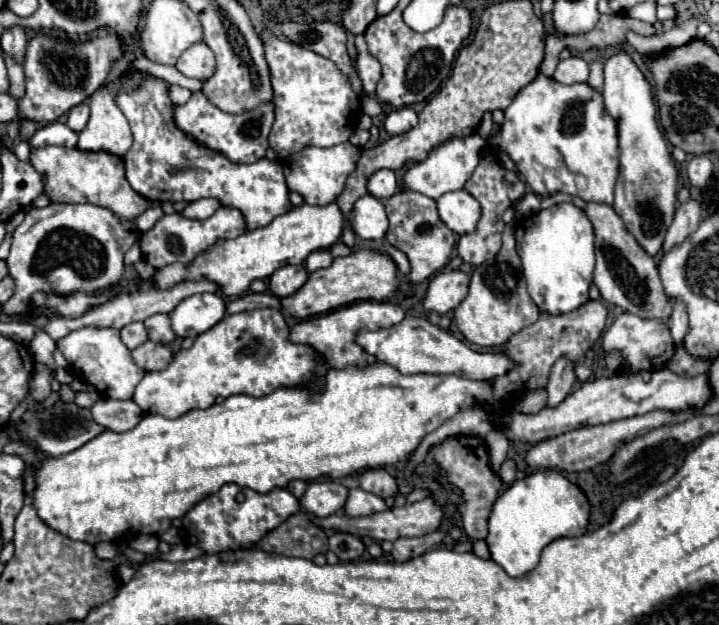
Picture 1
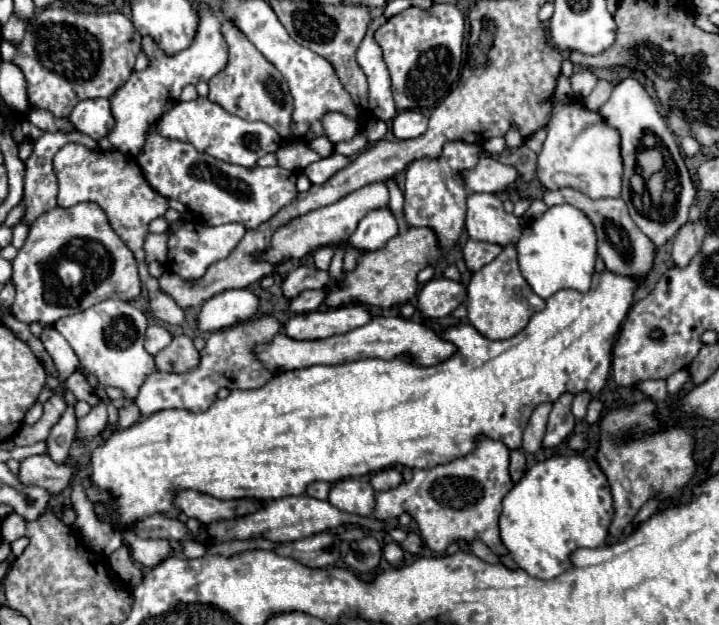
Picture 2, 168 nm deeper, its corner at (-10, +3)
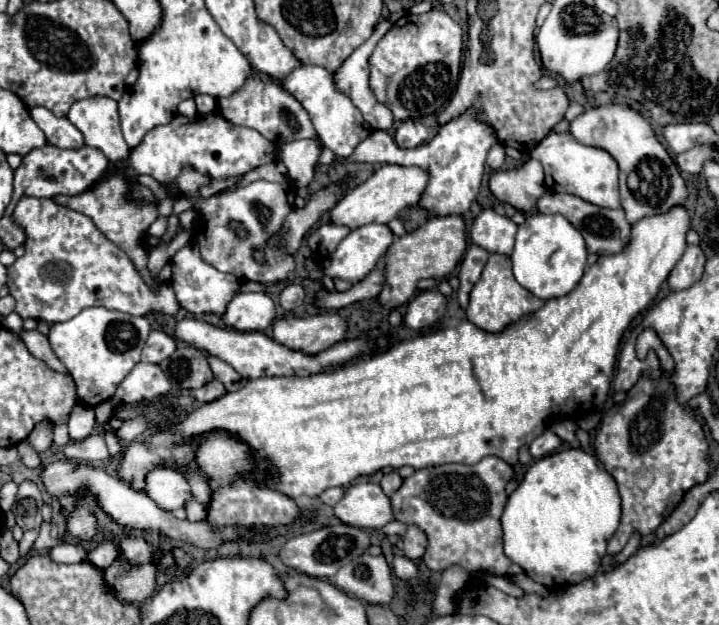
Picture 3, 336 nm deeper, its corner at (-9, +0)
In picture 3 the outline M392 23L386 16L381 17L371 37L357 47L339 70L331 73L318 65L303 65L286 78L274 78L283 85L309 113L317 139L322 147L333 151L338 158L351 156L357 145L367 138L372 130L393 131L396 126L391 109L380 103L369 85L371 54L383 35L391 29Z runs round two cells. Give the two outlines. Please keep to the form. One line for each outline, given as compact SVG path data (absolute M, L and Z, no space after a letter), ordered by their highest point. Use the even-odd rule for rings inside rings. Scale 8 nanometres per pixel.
M386 16L381 17L377 22L377 26L375 26L371 37L363 42L360 47L357 47L357 49L347 57L347 60L341 65L339 70L335 71L335 74L333 74L335 87L338 87L338 91L347 95L347 97L353 101L355 107L357 107L357 109L361 111L361 114L363 114L365 122L371 125L372 130L393 131L393 128L396 126L395 118L393 117L391 109L389 109L385 103L380 103L377 97L375 97L371 85L369 85L369 60L371 60L371 54L373 54L375 46L379 43L379 40L383 38L383 35L385 35L391 27L392 23L389 22L388 18Z
M303 65L295 69L288 77L274 78L274 80L283 85L283 88L287 89L309 113L316 131L316 138L322 147L333 151L338 158L347 158L351 156L357 145L371 134L372 127L365 122L363 114L355 107L353 101L335 87L333 74L325 67Z

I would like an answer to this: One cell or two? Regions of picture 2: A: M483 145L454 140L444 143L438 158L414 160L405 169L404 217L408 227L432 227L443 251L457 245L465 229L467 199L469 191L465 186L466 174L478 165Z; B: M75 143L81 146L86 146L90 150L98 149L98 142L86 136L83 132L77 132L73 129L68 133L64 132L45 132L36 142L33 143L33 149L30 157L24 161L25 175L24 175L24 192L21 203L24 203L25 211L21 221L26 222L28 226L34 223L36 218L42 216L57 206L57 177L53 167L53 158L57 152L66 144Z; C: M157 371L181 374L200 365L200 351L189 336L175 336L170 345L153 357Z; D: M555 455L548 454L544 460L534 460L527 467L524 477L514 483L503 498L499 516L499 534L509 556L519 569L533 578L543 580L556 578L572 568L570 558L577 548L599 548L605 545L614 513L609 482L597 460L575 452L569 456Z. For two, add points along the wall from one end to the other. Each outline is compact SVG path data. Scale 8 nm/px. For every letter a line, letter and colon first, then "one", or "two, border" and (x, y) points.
A: one
B: one
C: one
D: one

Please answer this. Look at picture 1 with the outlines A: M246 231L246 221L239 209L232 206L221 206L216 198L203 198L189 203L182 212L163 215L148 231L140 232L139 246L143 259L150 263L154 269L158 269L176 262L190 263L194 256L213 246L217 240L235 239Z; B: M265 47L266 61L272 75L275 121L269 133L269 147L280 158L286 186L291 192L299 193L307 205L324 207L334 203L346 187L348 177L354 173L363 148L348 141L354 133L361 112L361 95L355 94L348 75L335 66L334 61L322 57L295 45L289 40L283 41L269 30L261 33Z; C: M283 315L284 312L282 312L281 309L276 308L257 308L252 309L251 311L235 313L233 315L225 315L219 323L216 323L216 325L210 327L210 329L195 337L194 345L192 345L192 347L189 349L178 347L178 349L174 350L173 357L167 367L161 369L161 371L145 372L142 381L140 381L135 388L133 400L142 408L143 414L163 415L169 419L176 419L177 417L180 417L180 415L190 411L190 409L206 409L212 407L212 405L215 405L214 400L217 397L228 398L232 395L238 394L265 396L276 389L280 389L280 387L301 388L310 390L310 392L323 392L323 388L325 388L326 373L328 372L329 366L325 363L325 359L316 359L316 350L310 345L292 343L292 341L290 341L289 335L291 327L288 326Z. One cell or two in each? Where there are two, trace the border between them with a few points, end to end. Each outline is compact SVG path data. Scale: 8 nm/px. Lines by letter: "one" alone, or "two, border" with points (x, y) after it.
A: two, border (221, 206), (209, 216), (200, 219), (187, 217), (180, 212)
B: two, border (347, 141), (324, 147), (306, 145), (280, 159)
C: one

